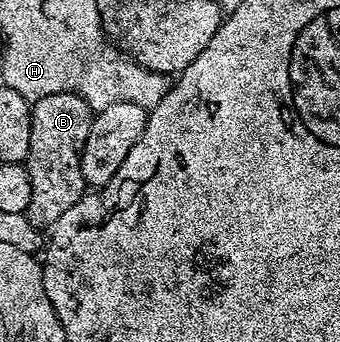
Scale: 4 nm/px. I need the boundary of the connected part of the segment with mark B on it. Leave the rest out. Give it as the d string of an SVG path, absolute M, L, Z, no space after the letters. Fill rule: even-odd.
M57 92L37 100L31 107L31 131L29 132L29 156L25 163L29 172L29 184L33 184L33 196L29 196L26 218L38 228L55 225L88 189L85 176L81 176L79 154L85 148L85 136L89 136L93 111L79 94Z

